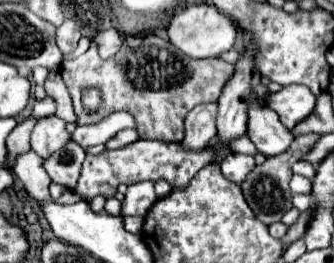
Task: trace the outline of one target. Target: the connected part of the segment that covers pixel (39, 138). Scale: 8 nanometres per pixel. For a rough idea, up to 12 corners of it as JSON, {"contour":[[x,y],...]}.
{"contour":[[56,115],[36,123],[30,145],[42,159],[62,149],[72,135]]}

